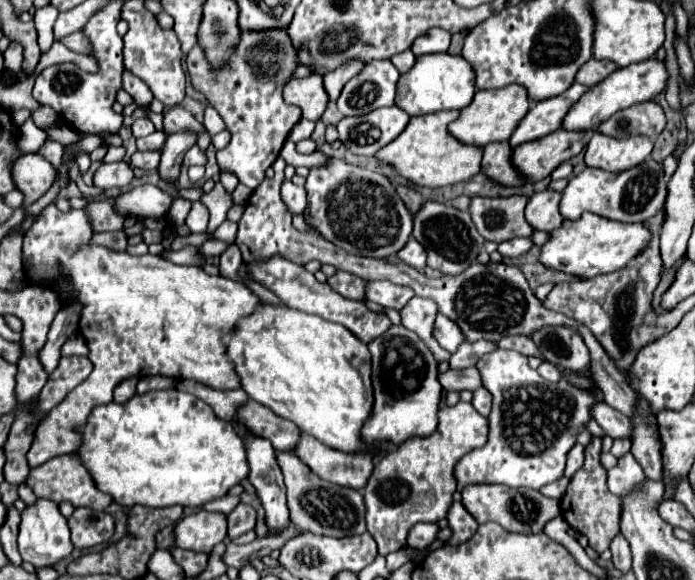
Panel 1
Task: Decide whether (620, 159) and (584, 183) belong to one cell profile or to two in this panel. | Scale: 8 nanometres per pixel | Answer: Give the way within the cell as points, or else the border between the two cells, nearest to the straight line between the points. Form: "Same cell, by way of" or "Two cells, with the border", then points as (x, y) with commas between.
Two cells, with the border (588, 167), (619, 173), (627, 168), (643, 163), (651, 156)

